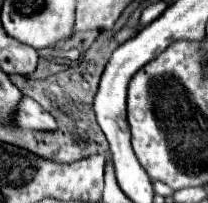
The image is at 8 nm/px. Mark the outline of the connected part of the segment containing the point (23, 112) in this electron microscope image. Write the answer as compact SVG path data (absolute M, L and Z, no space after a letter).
M25 97L25 101L21 101L21 109L17 109L17 125L31 131L57 131L53 115L47 113L31 97Z

